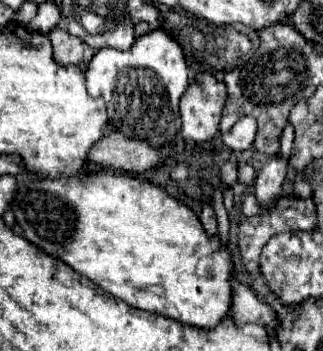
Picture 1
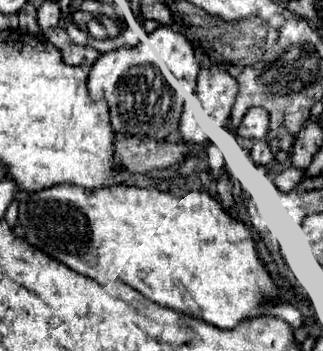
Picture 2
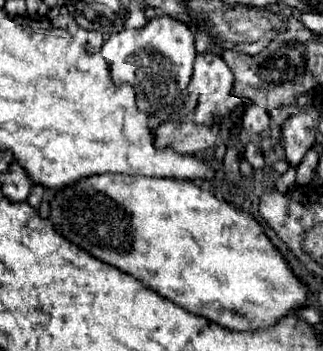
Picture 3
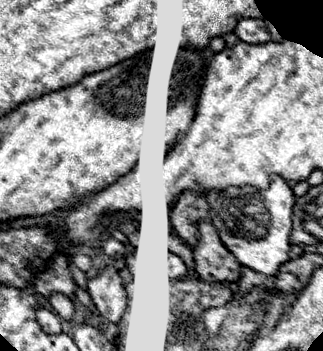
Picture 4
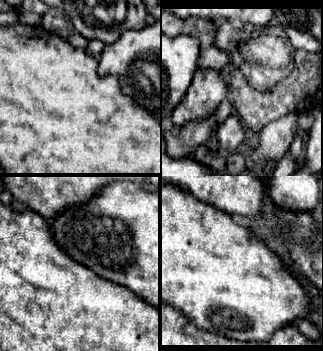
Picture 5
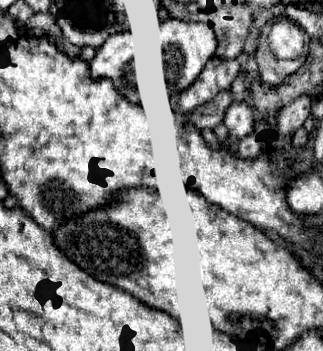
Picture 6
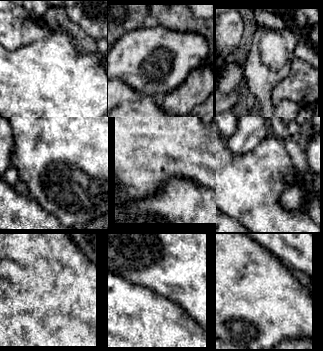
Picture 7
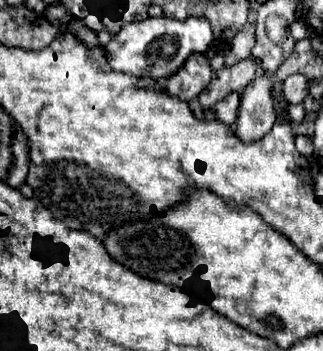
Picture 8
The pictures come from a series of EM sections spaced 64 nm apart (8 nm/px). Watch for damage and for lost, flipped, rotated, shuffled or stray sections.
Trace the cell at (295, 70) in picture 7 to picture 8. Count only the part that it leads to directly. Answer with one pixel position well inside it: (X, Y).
(304, 61)

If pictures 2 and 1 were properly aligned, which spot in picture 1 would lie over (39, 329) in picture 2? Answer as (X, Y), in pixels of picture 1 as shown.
(31, 325)

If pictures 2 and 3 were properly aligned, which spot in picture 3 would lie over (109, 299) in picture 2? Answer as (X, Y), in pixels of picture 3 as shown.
(116, 298)

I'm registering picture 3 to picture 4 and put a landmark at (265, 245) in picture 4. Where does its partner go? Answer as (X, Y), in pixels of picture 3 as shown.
(166, 38)

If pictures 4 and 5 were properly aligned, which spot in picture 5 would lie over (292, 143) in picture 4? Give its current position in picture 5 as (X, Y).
(64, 88)

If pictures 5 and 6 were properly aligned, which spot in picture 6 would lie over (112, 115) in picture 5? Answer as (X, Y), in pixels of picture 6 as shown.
(102, 121)

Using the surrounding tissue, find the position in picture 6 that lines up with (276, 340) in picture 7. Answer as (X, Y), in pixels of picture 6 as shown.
(300, 338)

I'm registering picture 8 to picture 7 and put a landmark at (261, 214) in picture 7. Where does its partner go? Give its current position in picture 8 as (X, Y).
(270, 205)

